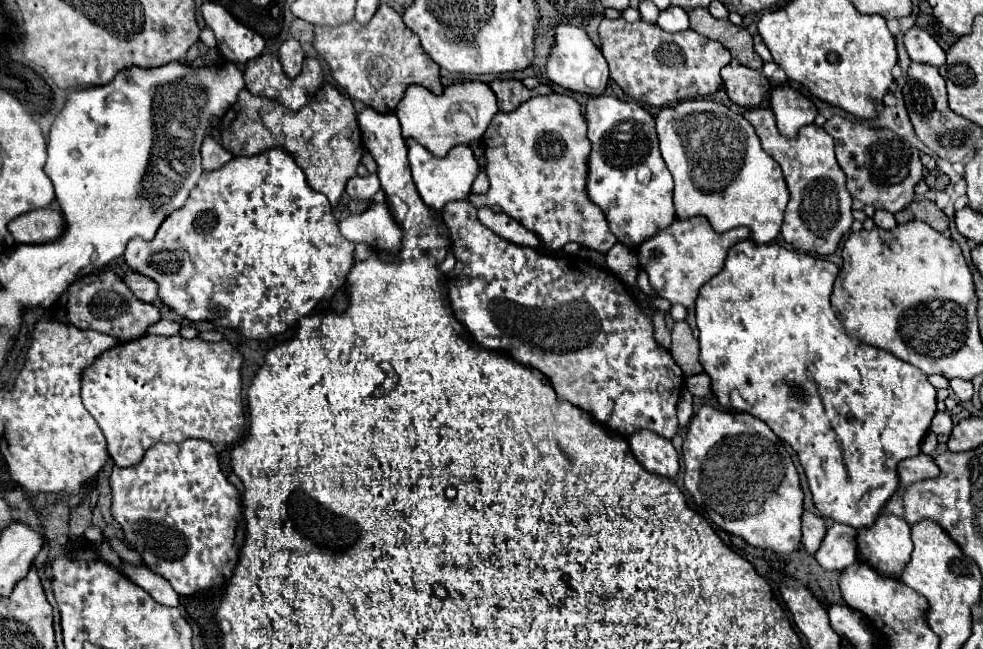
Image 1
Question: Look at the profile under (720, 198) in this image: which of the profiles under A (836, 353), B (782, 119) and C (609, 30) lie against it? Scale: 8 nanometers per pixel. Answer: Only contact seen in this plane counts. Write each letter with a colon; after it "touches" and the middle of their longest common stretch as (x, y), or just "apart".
A: touches (761, 243)
B: apart
C: touches (688, 99)

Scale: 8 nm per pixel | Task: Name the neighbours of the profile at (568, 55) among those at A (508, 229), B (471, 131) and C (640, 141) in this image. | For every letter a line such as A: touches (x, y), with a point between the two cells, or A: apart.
A: apart
B: apart
C: touches (598, 95)

